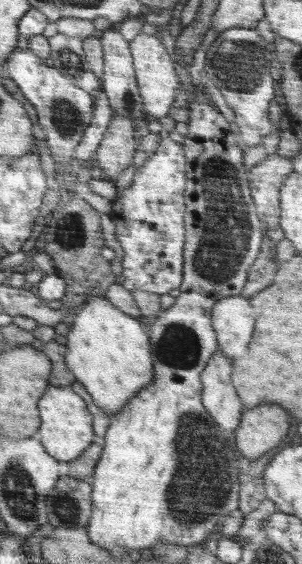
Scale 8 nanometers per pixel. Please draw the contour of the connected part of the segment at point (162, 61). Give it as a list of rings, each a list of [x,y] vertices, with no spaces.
[[[141,32],[131,40],[130,45],[134,54],[138,91],[141,92],[142,102],[145,104],[146,118],[163,118],[163,116],[167,116],[167,112],[170,112],[169,108],[174,105],[175,92],[179,88],[175,62],[171,60],[165,46],[157,40],[157,35],[147,36],[146,33]]]

